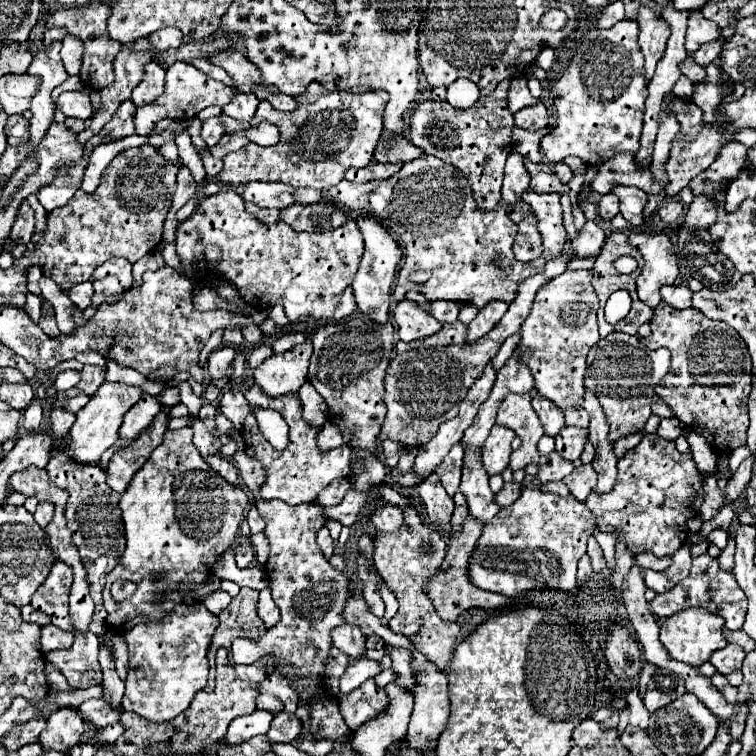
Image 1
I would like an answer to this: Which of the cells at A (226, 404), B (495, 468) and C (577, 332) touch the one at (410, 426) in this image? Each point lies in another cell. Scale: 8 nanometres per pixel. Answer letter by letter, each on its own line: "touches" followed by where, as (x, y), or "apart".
A: apart
B: apart
C: touches (534, 298)

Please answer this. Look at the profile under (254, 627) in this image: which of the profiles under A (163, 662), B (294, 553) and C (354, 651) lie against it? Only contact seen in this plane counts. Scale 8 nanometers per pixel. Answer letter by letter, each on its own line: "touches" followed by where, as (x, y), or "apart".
A: touches (207, 651)
B: touches (246, 638)
C: apart

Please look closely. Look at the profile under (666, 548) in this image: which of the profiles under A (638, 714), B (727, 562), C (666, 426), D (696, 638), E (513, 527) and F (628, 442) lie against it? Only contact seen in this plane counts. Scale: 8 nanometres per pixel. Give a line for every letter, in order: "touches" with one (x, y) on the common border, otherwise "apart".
A: apart
B: apart
C: touches (663, 437)
D: apart
E: touches (593, 514)
F: touches (634, 446)

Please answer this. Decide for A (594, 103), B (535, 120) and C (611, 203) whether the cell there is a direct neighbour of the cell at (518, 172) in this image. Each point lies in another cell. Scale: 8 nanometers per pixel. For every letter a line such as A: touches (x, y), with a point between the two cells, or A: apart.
A: apart
B: apart
C: apart

